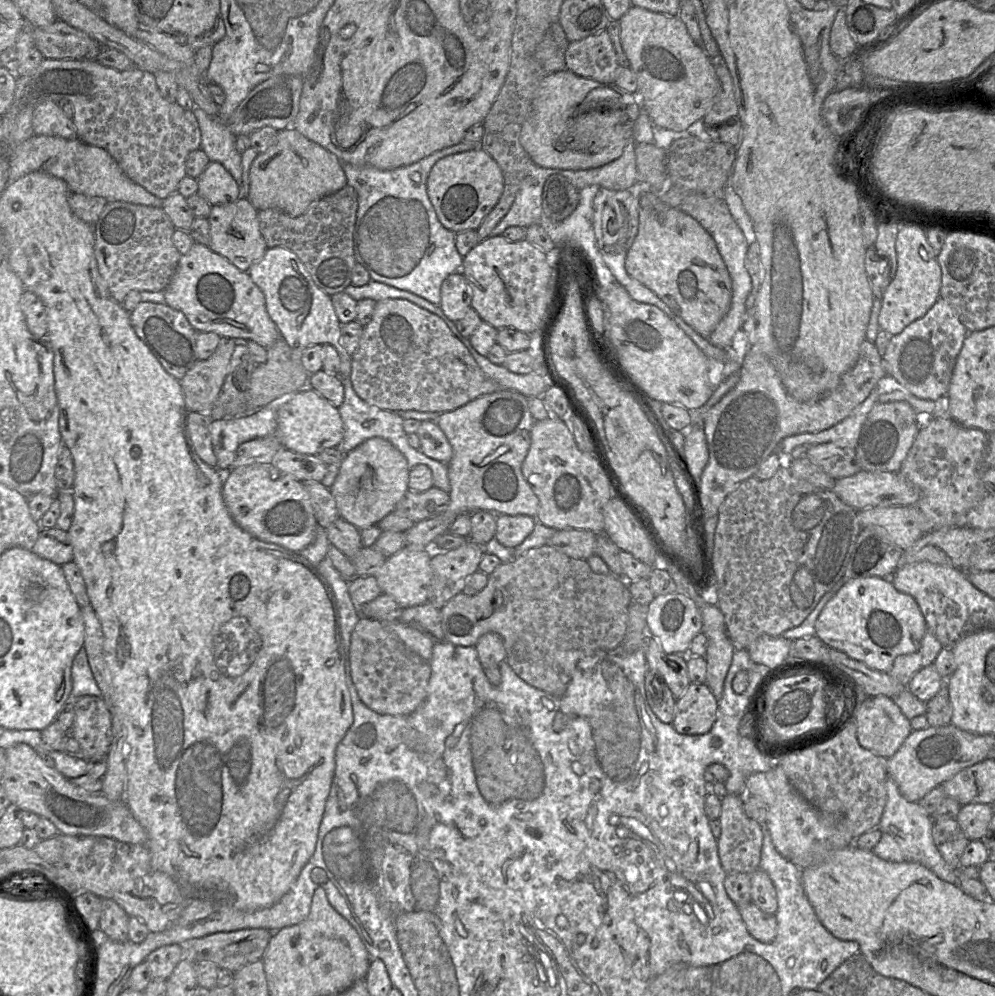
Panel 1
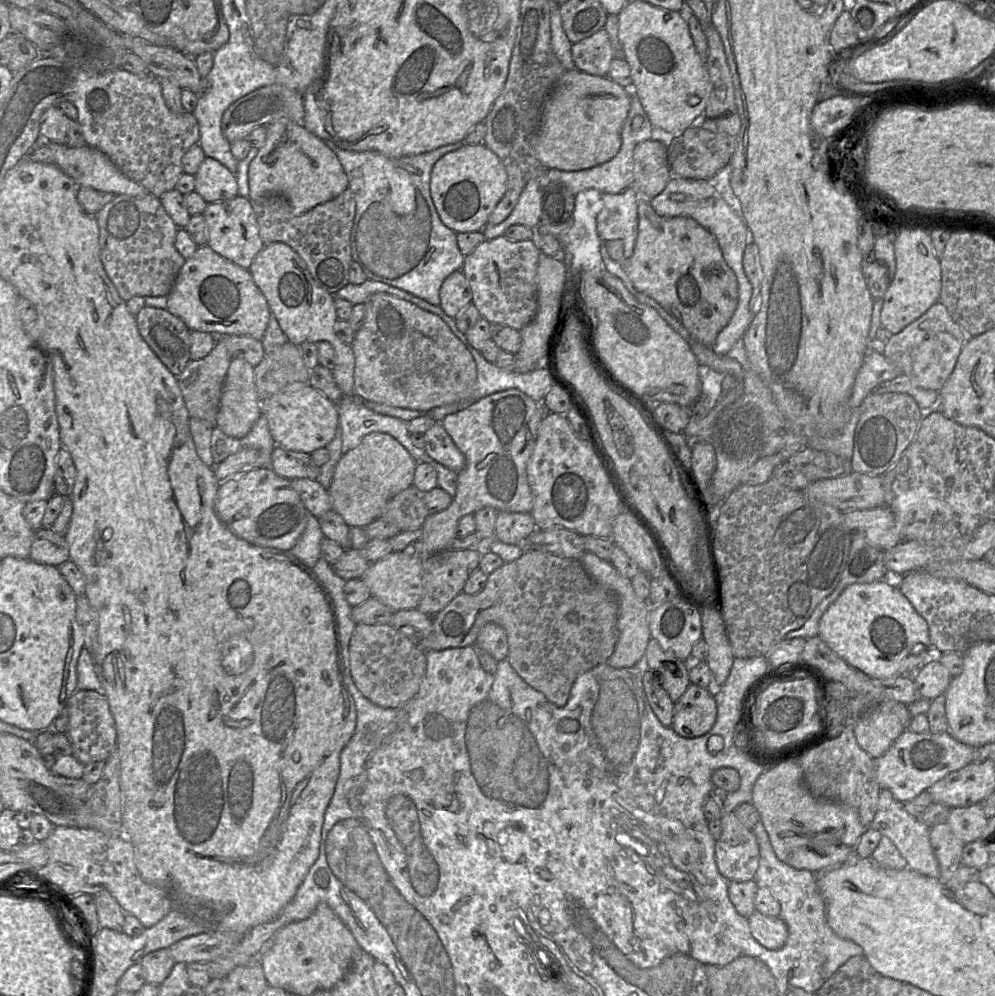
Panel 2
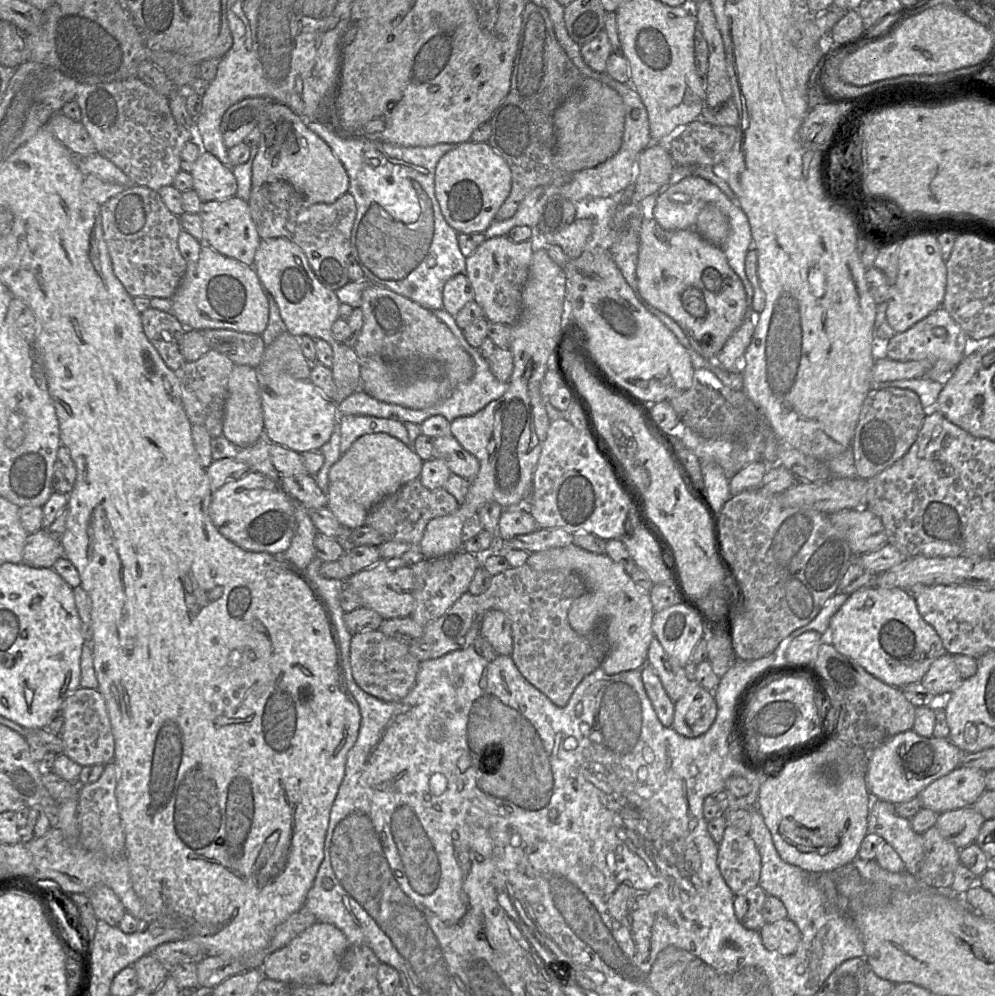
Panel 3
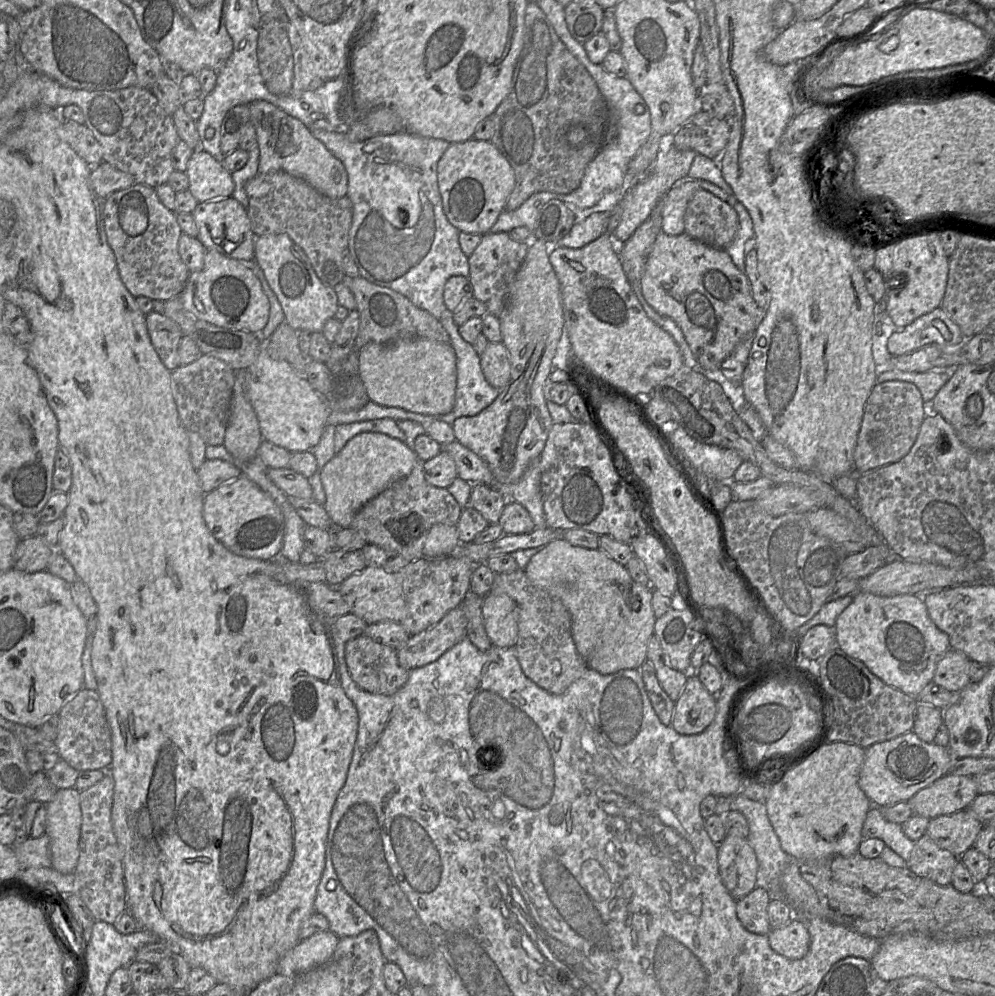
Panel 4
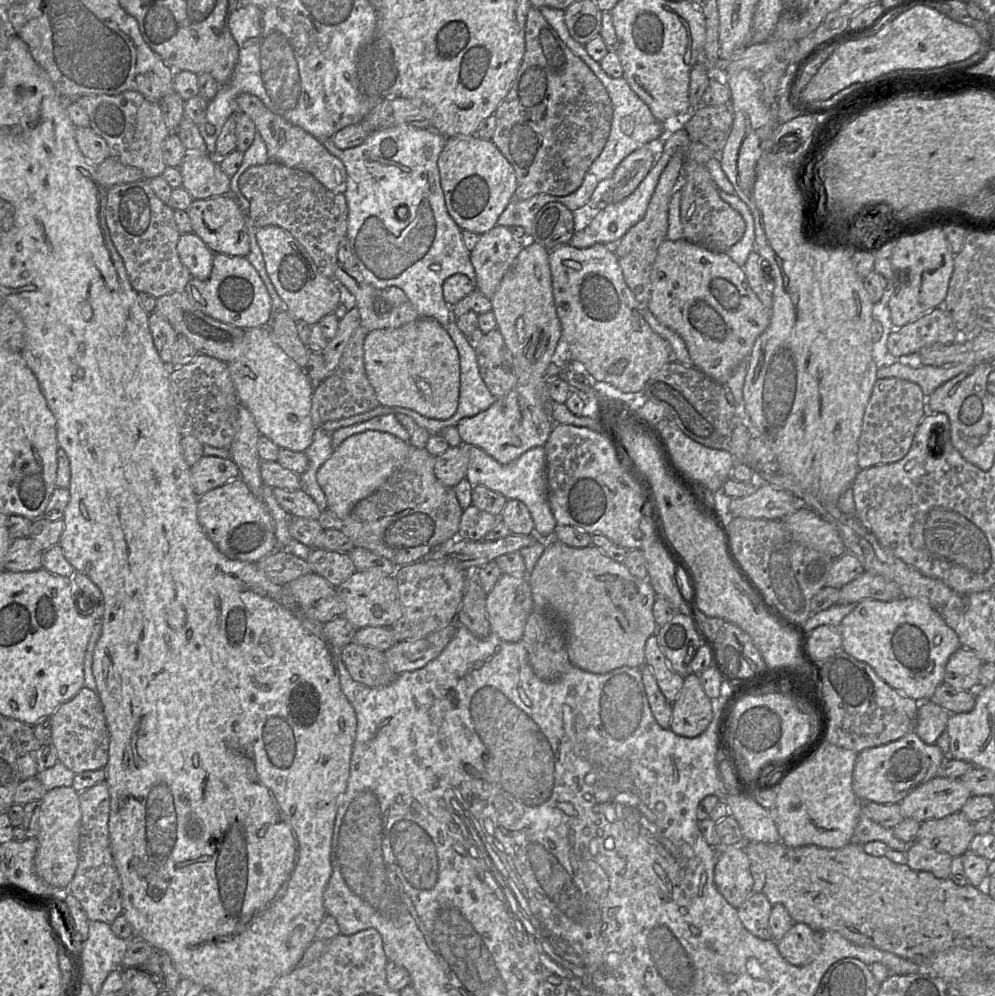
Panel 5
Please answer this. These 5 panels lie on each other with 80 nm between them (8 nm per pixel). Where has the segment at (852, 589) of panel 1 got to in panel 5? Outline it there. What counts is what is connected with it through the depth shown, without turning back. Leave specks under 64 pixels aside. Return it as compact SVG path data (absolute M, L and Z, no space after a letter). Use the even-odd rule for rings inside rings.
M900 598L890 601L880 601L874 599L862 600L858 602L855 605L854 609L843 618L839 626L839 632L842 637L842 649L846 653L851 655L855 659L868 664L875 671L878 677L881 678L885 683L887 683L891 688L919 703L929 701L936 688L940 684L944 683L943 680L945 665L951 654L953 654L956 650L958 650L961 647L957 634L946 624L939 612L936 611L926 601L917 598Z

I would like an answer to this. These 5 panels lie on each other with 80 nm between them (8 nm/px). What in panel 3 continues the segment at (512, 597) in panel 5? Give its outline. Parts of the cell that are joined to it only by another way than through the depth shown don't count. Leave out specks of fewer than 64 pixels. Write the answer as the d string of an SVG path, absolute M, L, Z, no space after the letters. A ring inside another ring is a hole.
M489 610L482 618L479 634L492 646L497 655L511 655L512 628L509 618L500 610Z

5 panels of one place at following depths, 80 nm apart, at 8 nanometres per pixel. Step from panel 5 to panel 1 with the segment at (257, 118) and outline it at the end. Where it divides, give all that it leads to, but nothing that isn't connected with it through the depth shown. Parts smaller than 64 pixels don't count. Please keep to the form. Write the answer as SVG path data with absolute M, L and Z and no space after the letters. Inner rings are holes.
M289 127L279 130L275 143L253 160L247 198L258 211L277 209L296 217L312 202L337 192L346 184L347 178L338 157Z

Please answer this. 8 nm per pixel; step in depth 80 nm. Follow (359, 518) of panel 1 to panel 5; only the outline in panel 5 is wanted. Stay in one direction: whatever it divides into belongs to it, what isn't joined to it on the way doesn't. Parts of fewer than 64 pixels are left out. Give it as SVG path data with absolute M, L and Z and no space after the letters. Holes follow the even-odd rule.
M367 430L348 437L317 472L317 481L325 494L327 510L339 519L347 518L359 501L385 483L405 461L409 452L409 443L386 432Z

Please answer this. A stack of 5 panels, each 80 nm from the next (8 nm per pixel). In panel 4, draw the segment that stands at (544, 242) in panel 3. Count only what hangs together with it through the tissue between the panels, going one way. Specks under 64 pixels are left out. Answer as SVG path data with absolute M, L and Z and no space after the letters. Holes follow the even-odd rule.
M609 212L592 213L586 219L582 221L577 221L571 228L570 232L565 237L559 240L557 244L551 245L551 246L564 246L564 247L573 248L573 249L584 247L585 245L597 239L602 234L608 231L609 217L610 217Z

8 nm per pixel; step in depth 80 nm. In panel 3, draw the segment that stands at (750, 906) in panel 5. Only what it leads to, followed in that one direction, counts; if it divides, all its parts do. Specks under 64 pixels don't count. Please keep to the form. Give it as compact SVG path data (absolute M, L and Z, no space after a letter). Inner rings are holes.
M759 885L745 894L735 896L733 903L735 915L745 928L760 931L766 923L762 916L766 896L766 892Z

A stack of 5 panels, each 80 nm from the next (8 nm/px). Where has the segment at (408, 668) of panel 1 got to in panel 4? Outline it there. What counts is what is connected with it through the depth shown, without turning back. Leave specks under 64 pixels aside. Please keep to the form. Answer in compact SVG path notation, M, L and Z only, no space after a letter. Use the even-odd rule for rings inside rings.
M363 634L346 642L345 659L353 681L362 689L373 694L392 695L409 678L409 670L399 664L397 650Z

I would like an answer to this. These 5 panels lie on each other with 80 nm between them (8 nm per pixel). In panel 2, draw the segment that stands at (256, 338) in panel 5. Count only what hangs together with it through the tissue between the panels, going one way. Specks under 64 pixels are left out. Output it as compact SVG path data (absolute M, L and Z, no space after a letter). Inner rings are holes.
M309 383L286 387L267 400L261 401L261 404L275 444L290 451L310 454L324 448L333 440L339 428L337 404Z

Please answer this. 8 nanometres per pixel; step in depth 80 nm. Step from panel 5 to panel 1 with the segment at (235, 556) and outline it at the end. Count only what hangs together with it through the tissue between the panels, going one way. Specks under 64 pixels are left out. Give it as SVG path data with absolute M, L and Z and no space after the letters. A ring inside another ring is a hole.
M271 463L229 470L224 475L222 496L235 523L261 541L300 552L315 538L318 523L304 482L281 474Z

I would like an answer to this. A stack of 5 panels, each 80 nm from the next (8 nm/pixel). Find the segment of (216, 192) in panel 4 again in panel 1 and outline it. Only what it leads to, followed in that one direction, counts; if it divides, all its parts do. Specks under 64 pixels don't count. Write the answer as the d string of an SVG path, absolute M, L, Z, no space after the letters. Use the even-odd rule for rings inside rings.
M210 161L197 178L197 182L197 194L212 206L229 204L241 197L238 183L218 162Z

